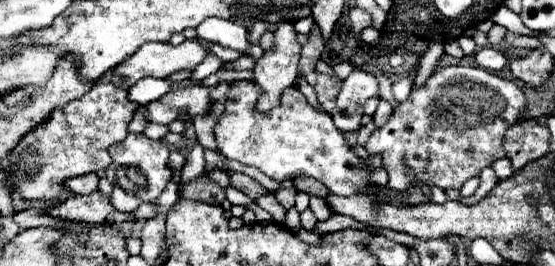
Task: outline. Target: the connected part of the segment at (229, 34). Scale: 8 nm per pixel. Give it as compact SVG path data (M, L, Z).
M206 18L204 22L198 24L196 30L200 38L208 42L216 42L226 48L240 50L242 54L247 54L256 60L264 54L260 45L251 46L246 42L246 28L242 28L240 24L232 24L232 22L218 20L218 18Z

